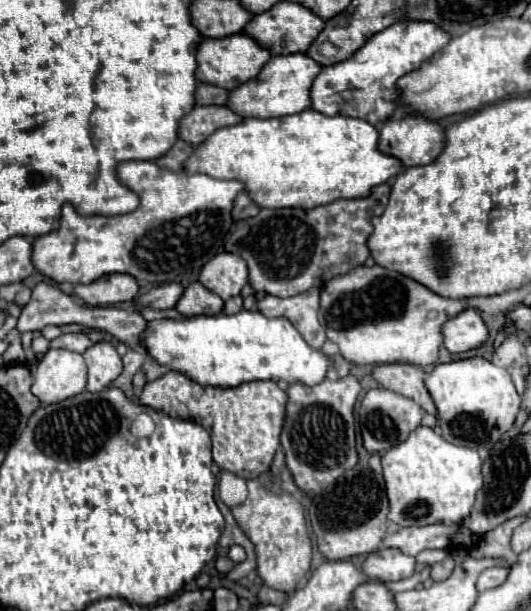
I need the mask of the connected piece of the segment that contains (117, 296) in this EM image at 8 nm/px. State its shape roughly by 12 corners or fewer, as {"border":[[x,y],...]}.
{"border":[[111,273],[73,295],[87,305],[113,305],[137,297],[127,273]]}

